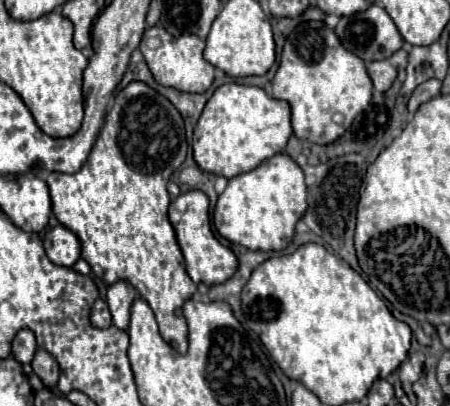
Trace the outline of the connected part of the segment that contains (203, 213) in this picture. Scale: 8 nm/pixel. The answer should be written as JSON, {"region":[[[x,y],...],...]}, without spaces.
{"region":[[[188,190],[188,192],[180,194],[178,198],[174,198],[168,208],[168,218],[176,232],[178,246],[184,254],[186,270],[196,284],[204,282],[208,286],[214,286],[214,284],[222,284],[234,276],[234,272],[238,270],[238,258],[230,248],[222,246],[216,240],[216,236],[210,228],[210,220],[208,220],[208,196],[202,190]]]}

